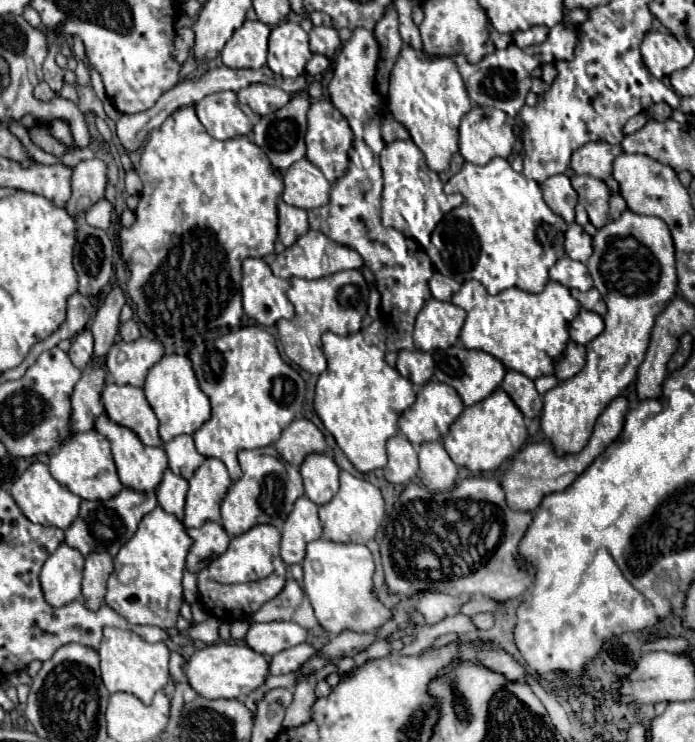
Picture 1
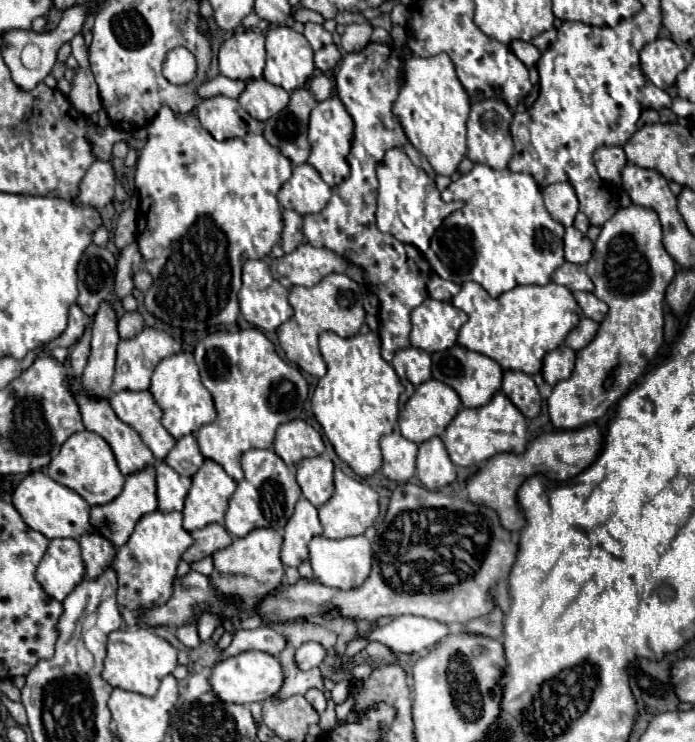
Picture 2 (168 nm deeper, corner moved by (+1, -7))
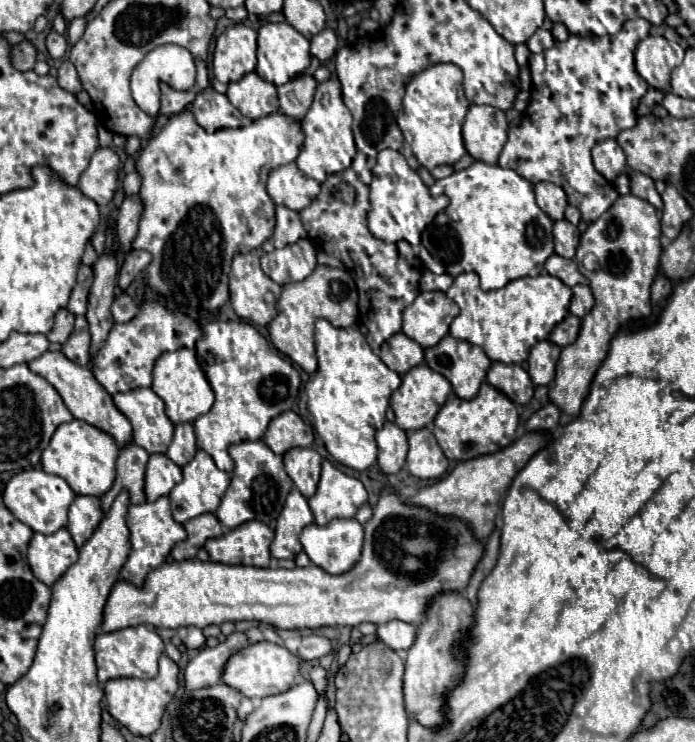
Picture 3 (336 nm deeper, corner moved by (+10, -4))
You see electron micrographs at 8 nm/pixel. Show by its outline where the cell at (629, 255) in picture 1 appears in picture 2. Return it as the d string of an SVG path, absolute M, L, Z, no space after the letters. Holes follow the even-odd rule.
M631 204L619 208L619 212L603 224L585 270L595 284L595 296L609 306L609 312L599 324L595 338L577 352L571 378L555 384L547 398L549 416L555 428L575 430L605 416L605 412L637 382L645 366L661 348L665 288L673 280L677 268L661 240L663 230L657 212L645 206ZM611 368L615 368L615 382L611 390L605 390L603 382L611 374Z

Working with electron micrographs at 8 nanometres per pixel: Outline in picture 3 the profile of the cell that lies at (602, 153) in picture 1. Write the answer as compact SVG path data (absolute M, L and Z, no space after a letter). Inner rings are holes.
M616 139L598 141L592 149L592 161L598 173L602 173L608 181L614 181L620 173L626 171L626 155Z

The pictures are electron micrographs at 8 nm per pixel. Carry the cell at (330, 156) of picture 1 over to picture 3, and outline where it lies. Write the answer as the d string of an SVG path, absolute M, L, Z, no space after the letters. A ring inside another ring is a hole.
M336 79L320 83L316 87L316 95L314 95L310 109L308 109L306 117L302 119L302 131L306 133L306 137L304 137L300 155L296 159L296 165L302 173L306 173L308 177L312 177L320 183L328 175L349 167L357 152L352 134L352 117L350 117L350 111L346 109L346 105L342 103L340 95L342 93L340 93L340 85Z

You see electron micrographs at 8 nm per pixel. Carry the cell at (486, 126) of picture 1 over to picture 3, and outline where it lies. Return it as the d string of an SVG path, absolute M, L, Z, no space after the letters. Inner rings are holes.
M470 105L462 125L464 147L476 161L496 165L506 143L506 129L504 111L492 105Z

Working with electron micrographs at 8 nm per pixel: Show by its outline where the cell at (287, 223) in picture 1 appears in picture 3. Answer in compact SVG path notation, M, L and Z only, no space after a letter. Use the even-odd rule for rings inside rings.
M284 205L276 207L276 229L274 229L274 237L272 237L274 245L280 249L302 237L306 237L306 231L300 223L300 215L292 209L286 209Z

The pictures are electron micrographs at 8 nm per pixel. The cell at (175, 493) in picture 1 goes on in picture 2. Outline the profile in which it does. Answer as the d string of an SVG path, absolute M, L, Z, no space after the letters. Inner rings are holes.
M163 460L157 462L157 500L161 512L181 512L185 496L191 488L191 478L177 474L171 466L167 466Z

